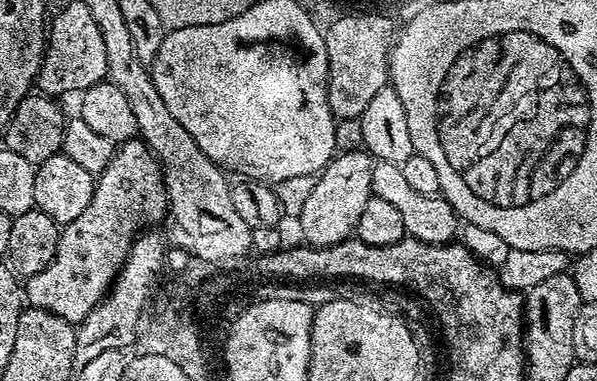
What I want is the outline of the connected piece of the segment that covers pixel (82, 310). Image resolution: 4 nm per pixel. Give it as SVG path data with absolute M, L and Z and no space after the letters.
M134 140L132 142L120 143L120 146L114 153L111 164L107 166L102 174L96 175L95 181L97 183L97 187L91 196L91 204L87 204L87 212L83 212L83 216L79 216L79 220L64 223L55 260L52 262L52 264L50 264L50 266L48 266L47 269L44 269L43 272L39 272L38 274L30 274L24 279L23 294L27 299L28 305L32 307L32 309L50 310L51 313L53 313L55 316L59 316L63 320L67 320L68 322L74 324L80 324L89 317L92 311L96 309L101 302L105 301L106 295L109 293L113 283L117 279L117 275L120 274L125 263L129 261L129 255L135 243L138 241L139 235L142 233L140 230L143 229L144 226L151 225L152 222L159 221L160 218L165 214L165 186L163 183L161 183L161 166L156 162L155 159L153 159L153 157L155 157L154 151L150 149L150 147L146 145L144 141Z

